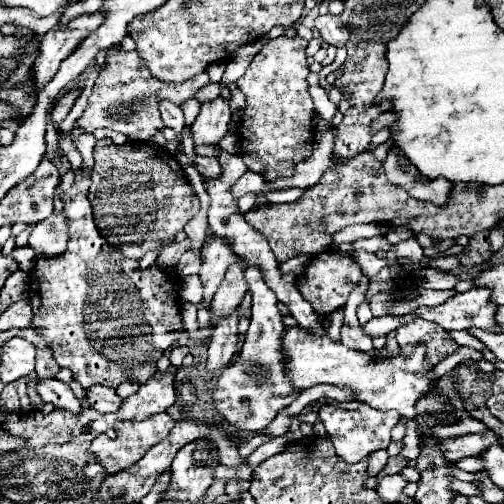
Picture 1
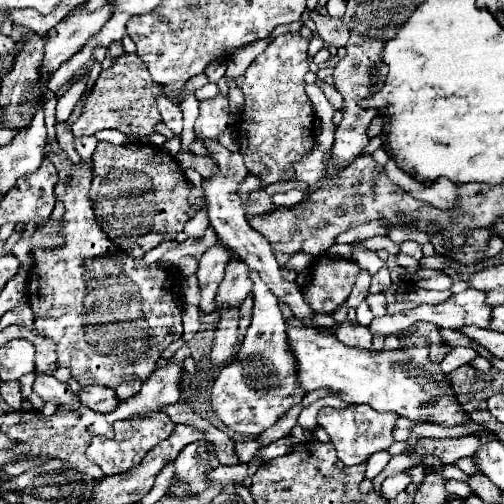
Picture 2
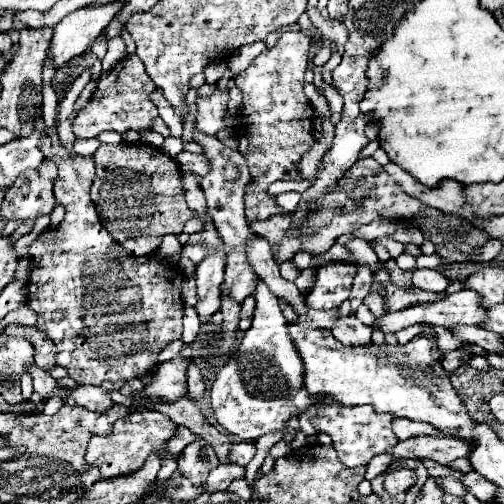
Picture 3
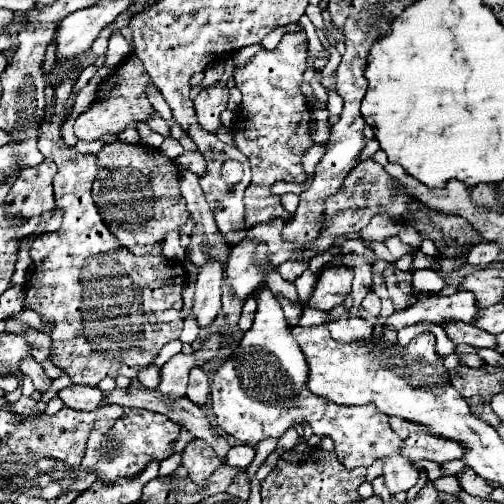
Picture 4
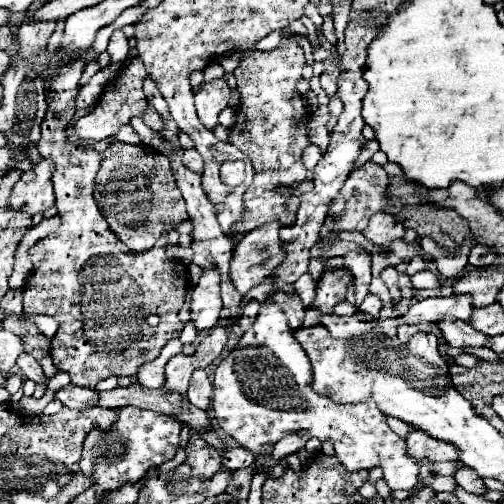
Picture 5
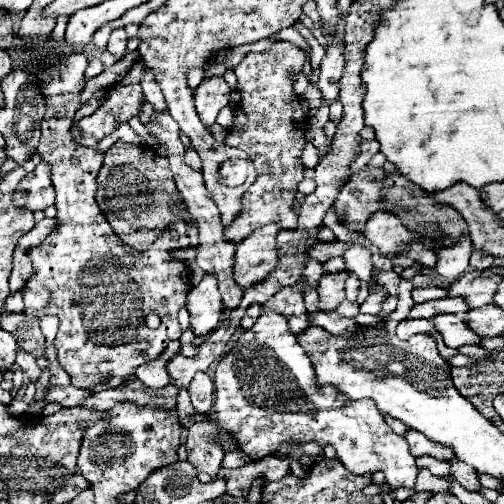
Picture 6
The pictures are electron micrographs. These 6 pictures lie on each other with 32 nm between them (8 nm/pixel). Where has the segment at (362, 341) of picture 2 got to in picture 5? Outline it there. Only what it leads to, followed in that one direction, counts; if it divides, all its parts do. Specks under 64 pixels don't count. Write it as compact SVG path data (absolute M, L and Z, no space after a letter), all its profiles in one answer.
M322 314L320 316L322 326L328 328L328 332L334 338L350 340L356 336L364 336L372 332L372 322L362 322L356 316L336 316L336 314Z

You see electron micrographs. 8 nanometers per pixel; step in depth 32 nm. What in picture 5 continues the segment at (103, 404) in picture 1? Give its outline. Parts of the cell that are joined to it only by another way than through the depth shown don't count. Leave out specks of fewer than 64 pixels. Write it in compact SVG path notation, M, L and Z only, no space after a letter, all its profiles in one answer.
M66 386L62 390L56 392L54 396L56 400L60 400L64 406L68 408L76 408L76 410L84 410L84 408L92 408L98 406L100 394L94 388L84 388L84 386Z

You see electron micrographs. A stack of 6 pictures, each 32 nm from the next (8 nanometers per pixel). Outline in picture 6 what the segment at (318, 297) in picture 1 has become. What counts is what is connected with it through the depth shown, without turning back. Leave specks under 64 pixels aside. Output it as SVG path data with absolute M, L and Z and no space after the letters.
M334 272L334 274L324 274L322 280L318 282L318 298L320 298L320 310L332 312L336 306L344 300L344 282L348 278L348 272Z

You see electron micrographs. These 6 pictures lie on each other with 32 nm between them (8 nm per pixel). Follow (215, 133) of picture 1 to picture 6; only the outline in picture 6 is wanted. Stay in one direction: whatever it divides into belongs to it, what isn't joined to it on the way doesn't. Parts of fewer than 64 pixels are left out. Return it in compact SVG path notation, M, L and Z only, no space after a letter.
M206 78L194 90L194 100L196 100L196 112L202 124L212 126L216 122L218 112L230 100L230 86L224 82L224 78Z

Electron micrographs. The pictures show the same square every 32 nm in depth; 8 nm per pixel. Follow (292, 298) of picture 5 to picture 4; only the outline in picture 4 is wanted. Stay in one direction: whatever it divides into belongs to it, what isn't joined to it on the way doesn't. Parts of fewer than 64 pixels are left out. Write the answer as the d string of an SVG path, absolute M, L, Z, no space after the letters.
M276 296L276 299L281 305L288 324L290 324L290 326L296 326L296 324L298 324L298 318L303 314L302 307L299 304L290 302L290 300L284 300L283 296Z

